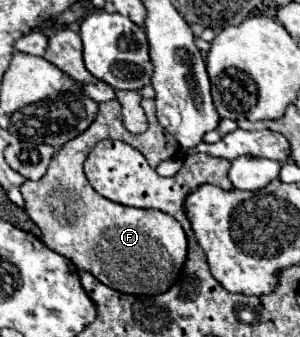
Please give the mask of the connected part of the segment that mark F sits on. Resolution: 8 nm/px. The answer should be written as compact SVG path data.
M144 98L140 104L148 118L148 130L132 134L122 124L122 108L118 100L100 102L96 120L76 140L70 140L56 152L48 172L38 180L26 180L20 192L26 200L26 212L32 222L42 230L42 244L60 256L68 258L78 270L94 274L102 284L124 294L160 294L166 292L178 278L186 260L186 234L182 226L160 210L142 210L116 204L100 196L86 180L82 170L90 150L106 138L122 140L140 150L150 166L158 166L162 160L174 158L180 144L174 136L168 136L156 120L154 100Z

